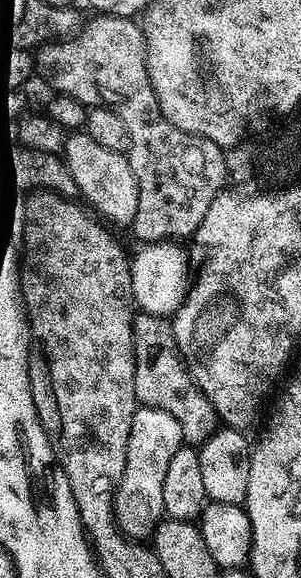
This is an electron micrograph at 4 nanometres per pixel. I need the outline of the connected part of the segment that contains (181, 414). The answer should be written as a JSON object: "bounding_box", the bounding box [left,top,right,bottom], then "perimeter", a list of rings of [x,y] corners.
{"bounding_box":[133,313,219,443],"perimeter":[[[138,313],[133,321],[133,339],[137,348],[135,390],[142,407],[150,406],[167,412],[179,420],[181,437],[186,443],[208,441],[219,429],[219,419],[211,400],[193,381],[187,363],[177,346],[172,321],[156,314]]]}

